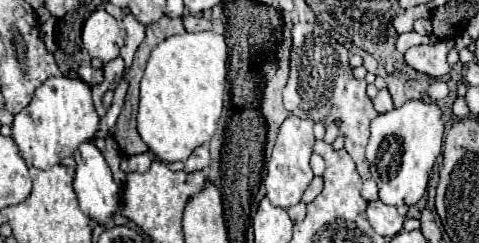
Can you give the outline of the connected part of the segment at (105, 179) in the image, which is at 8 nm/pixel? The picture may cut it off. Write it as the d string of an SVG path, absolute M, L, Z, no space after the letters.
M83 142L77 148L73 158L75 158L75 164L77 164L73 188L75 188L81 210L89 218L97 220L99 224L107 224L109 218L119 210L119 202L121 202L121 188L119 188L119 184L115 184L115 180L111 176L111 170L109 170L109 164L105 162L103 154L99 152L99 148L93 142Z

